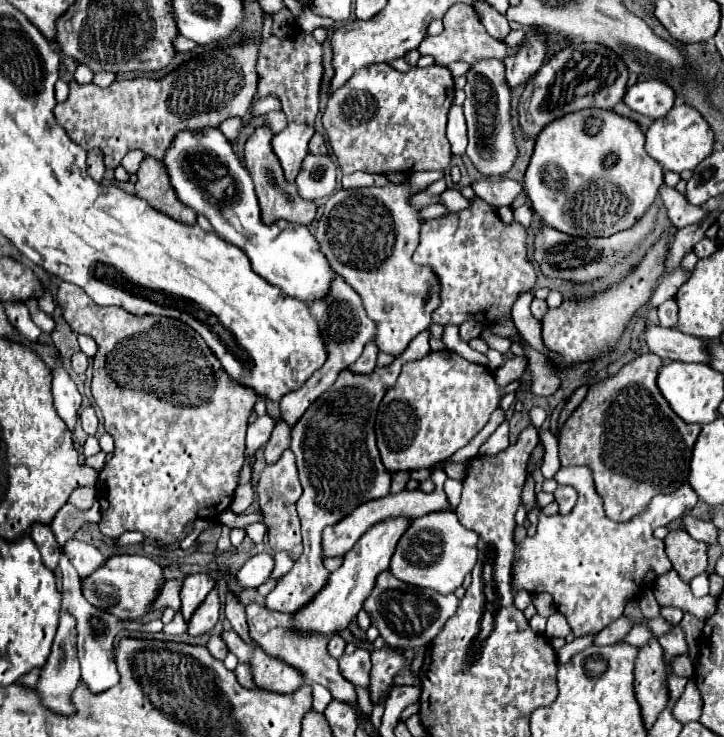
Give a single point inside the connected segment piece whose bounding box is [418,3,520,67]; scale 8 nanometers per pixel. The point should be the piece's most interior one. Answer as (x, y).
(464, 38)

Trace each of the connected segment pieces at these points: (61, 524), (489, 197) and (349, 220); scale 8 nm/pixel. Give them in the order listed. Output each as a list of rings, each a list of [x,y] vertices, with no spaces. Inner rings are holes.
[[[96,501],[90,511],[86,511],[86,513],[84,513],[84,511],[78,511],[74,505],[66,503],[66,505],[56,513],[56,517],[54,517],[54,521],[52,521],[52,531],[54,531],[56,539],[58,539],[58,545],[64,547],[64,543],[66,543],[70,537],[74,537],[74,533],[82,527],[84,521],[94,521],[94,523],[98,523],[101,518],[102,511],[100,511],[98,501]]]
[[[508,177],[481,178],[474,182],[471,187],[478,197],[482,197],[496,207],[510,205],[516,199],[516,195],[522,191],[522,185],[514,179],[508,179]]]
[[[392,183],[386,187],[340,189],[326,201],[314,231],[332,271],[362,297],[368,317],[376,321],[378,349],[394,357],[398,357],[418,333],[430,327],[430,315],[440,303],[440,283],[436,275],[428,267],[412,263],[422,219],[418,219],[418,209],[408,205],[410,195],[404,185]]]

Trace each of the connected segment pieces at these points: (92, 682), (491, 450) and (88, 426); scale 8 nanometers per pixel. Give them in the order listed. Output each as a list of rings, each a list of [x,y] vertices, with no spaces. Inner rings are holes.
[[[62,555],[58,567],[60,567],[62,579],[64,579],[64,585],[62,585],[62,609],[68,609],[68,613],[72,613],[72,617],[76,619],[78,659],[80,659],[80,667],[82,667],[82,681],[88,685],[88,689],[92,693],[106,691],[106,689],[114,687],[120,681],[120,675],[118,675],[116,663],[114,663],[114,637],[122,629],[157,633],[162,631],[164,624],[160,619],[146,624],[142,623],[142,621],[122,621],[122,619],[112,617],[110,613],[102,613],[94,605],[88,605],[88,601],[86,601],[86,597],[82,595],[82,589],[80,589],[80,577],[76,577],[76,569],[72,569],[68,557]]]
[[[504,421],[480,447],[480,455],[496,455],[509,446],[509,422]]]
[[[92,407],[82,409],[82,413],[80,413],[80,421],[82,421],[82,429],[84,429],[88,435],[96,435],[98,419],[96,419],[96,413],[94,413]]]

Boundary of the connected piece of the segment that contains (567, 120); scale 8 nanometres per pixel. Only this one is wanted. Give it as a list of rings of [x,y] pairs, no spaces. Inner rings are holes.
[[[604,109],[568,113],[548,125],[534,145],[524,177],[532,209],[554,229],[574,237],[608,237],[630,229],[658,197],[664,171],[644,151],[644,131]]]

